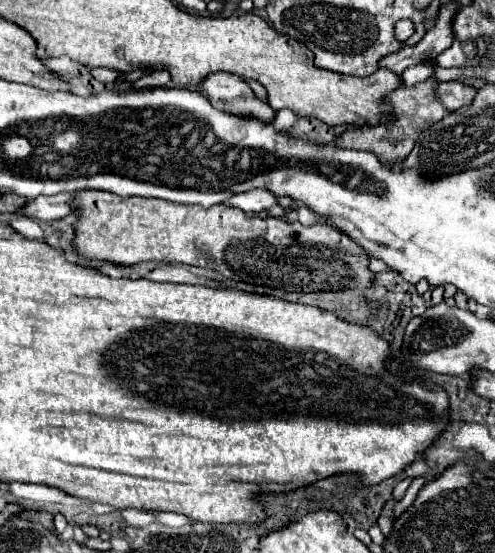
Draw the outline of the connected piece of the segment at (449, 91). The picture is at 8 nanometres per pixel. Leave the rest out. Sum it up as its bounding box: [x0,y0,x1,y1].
[434,82,476,112]

